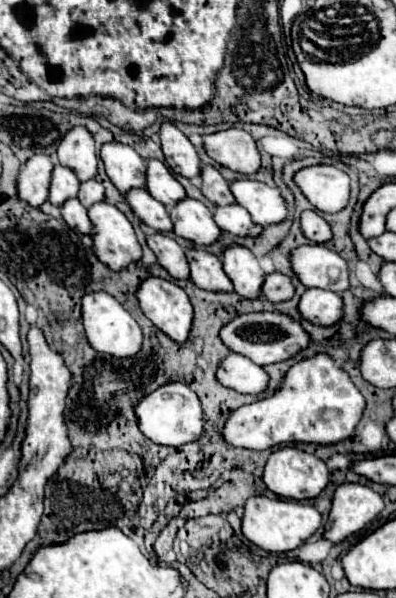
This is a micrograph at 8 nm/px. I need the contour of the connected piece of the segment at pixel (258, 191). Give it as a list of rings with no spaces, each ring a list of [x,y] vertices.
[[[234,180],[230,184],[236,204],[246,208],[256,224],[276,224],[286,218],[286,206],[278,188],[270,188],[256,180]]]

